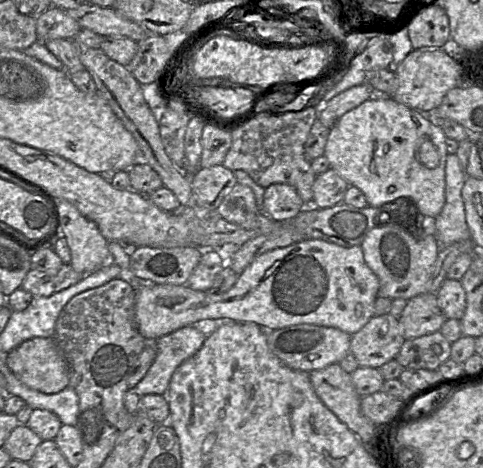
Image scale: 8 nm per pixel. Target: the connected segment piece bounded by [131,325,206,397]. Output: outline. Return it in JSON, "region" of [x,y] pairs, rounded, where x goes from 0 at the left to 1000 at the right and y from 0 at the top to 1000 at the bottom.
{"region":[[[391,694],[317,729],[323,763],[302,801],[271,835],[290,848],[342,842],[360,793],[412,750],[424,724],[424,714]]]}

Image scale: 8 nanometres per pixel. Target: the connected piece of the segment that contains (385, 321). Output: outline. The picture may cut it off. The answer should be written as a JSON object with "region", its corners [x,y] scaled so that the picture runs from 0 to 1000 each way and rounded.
{"region":[[[807,669],[774,673],[743,707],[727,716],[725,752],[743,782],[785,786],[818,767],[839,726],[826,679]]]}

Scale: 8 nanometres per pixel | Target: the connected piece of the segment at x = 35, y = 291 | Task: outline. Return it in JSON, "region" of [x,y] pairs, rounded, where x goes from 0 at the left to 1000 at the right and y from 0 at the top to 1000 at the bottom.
{"region":[[[130,564],[122,577],[64,575],[52,590],[43,615],[68,632],[99,635],[172,596],[174,590],[157,581],[145,564]]]}

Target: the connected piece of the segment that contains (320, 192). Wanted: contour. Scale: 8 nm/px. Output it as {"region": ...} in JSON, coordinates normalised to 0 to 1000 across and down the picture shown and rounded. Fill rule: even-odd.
{"region":[[[692,361],[654,376],[648,393],[646,440],[683,444],[710,432],[723,393]]]}

